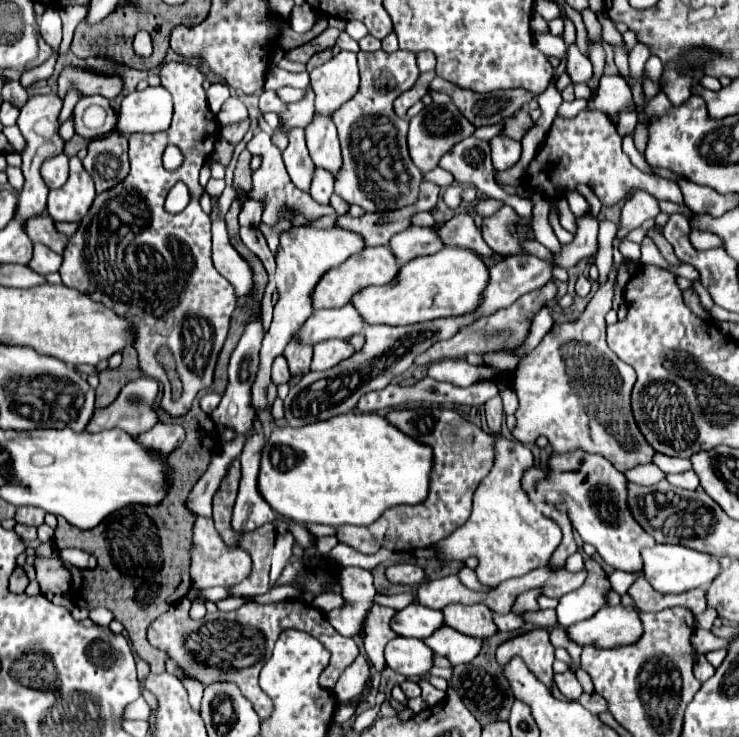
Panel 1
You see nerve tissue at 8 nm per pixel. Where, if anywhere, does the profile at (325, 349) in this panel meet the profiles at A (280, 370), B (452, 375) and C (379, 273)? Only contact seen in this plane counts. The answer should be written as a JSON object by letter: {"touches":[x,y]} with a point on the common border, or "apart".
{"A":"apart","B":"apart","C":"apart"}

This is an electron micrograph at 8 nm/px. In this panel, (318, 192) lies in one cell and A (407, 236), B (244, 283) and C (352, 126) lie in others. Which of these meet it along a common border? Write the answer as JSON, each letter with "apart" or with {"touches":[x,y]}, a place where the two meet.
{"A":"apart","B":"apart","C":{"touches":[333,184]}}

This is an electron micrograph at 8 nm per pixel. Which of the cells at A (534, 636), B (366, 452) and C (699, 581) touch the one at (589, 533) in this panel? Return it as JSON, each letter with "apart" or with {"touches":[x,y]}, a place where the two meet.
{"A":"apart","B":"apart","C":{"touches":[641,556]}}

